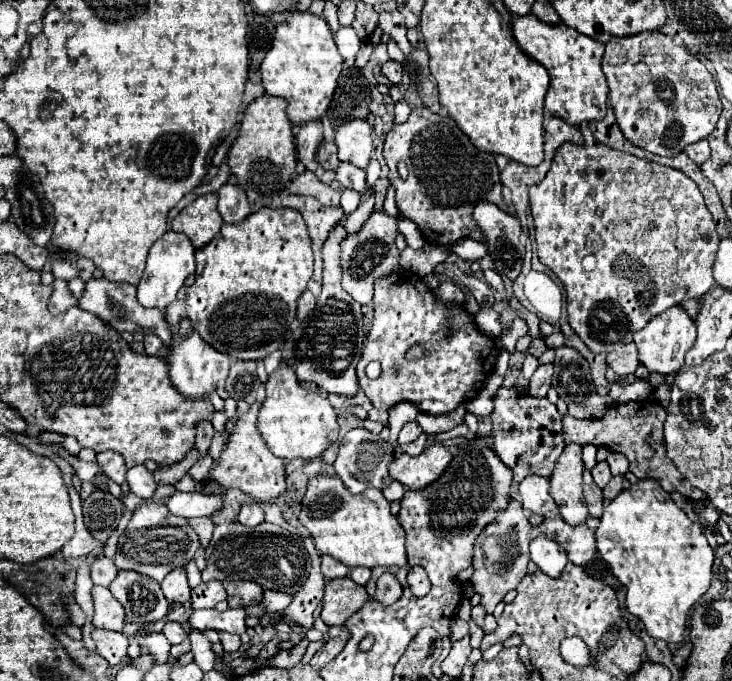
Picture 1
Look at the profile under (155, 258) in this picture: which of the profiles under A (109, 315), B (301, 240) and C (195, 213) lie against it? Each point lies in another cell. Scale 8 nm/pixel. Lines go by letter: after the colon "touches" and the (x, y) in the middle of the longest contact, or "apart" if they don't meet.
A: touches (142, 304)
B: touches (175, 298)
C: touches (186, 237)

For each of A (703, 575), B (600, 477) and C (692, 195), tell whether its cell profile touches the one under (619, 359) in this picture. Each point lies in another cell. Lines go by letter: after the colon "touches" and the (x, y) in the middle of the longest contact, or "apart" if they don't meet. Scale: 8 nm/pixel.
A: apart
B: apart
C: touches (617, 348)

